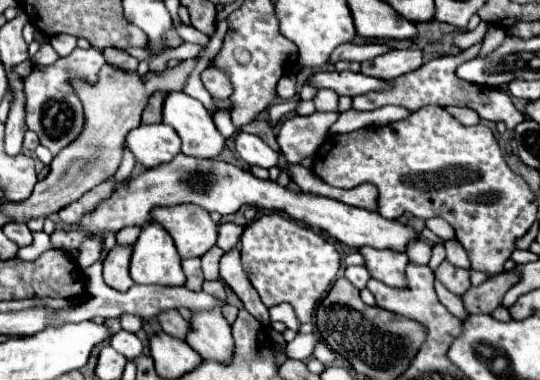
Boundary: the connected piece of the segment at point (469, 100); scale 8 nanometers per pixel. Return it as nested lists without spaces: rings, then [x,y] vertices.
[[[442,56],[442,58],[436,58],[436,60],[430,60],[426,64],[422,64],[416,72],[408,72],[400,78],[396,78],[394,86],[384,90],[384,92],[368,92],[368,94],[362,94],[362,96],[356,96],[354,98],[354,104],[352,108],[354,110],[374,110],[374,108],[380,108],[380,106],[386,106],[386,104],[396,104],[396,106],[404,106],[408,110],[418,110],[426,104],[436,104],[436,106],[466,106],[466,108],[472,108],[480,114],[482,120],[490,120],[490,122],[506,122],[506,126],[510,130],[514,130],[520,122],[524,122],[524,114],[520,114],[510,96],[496,90],[496,88],[480,88],[478,84],[470,84],[470,82],[464,82],[460,80],[456,74],[454,74],[454,68],[460,66],[460,60],[454,62],[452,60],[454,56]]]

